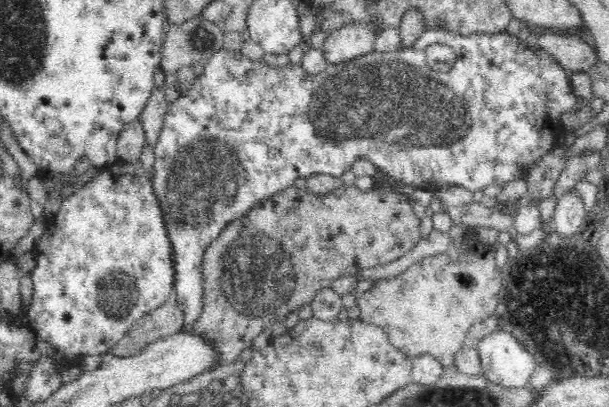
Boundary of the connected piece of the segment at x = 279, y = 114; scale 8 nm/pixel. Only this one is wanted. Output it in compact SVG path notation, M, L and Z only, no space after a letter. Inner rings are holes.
M400 24L398 25L388 25L388 27L384 27L382 31L377 32L377 38L375 39L375 48L372 52L364 53L364 55L360 55L360 57L354 57L354 59L350 59L350 61L340 61L340 63L328 64L327 68L324 69L323 72L320 73L308 73L307 69L304 69L304 66L300 64L292 64L289 63L286 66L280 66L278 68L271 67L267 62L262 60L261 62L254 62L252 60L247 59L242 56L241 52L234 52L232 50L226 50L225 48L220 48L218 51L214 51L209 58L203 63L204 71L202 71L202 75L200 77L194 79L194 83L192 83L192 87L186 91L186 95L182 95L182 97L178 97L174 103L169 103L168 110L164 113L164 121L162 121L162 125L160 127L160 135L156 139L156 145L153 146L155 153L155 164L153 166L153 175L151 180L154 183L154 189L156 197L159 198L160 205L163 208L164 217L166 217L167 222L167 230L168 235L171 238L172 245L174 245L175 252L175 291L173 294L173 298L178 300L178 302L184 303L184 316L186 316L186 321L184 325L184 329L182 331L190 331L191 327L195 321L196 317L200 316L201 306L203 305L203 285L200 284L200 264L203 262L203 255L206 247L210 245L211 240L216 238L220 231L228 224L231 220L236 218L240 218L245 215L246 211L253 207L253 204L256 201L259 201L261 198L268 198L270 194L274 194L280 192L281 190L285 190L287 187L292 186L292 183L296 181L299 177L308 178L309 176L315 173L332 173L336 174L336 177L341 177L343 173L348 171L353 163L353 160L358 157L367 158L369 162L375 165L379 170L383 170L389 176L393 177L393 179L398 179L398 181L402 181L405 185L412 185L420 188L421 185L424 187L438 187L438 185L462 185L462 187L466 187L466 189L470 189L470 191L478 191L480 189L484 190L488 185L492 185L492 183L496 183L496 185L503 186L504 184L516 180L518 178L523 178L528 173L528 169L532 166L532 162L536 159L541 158L542 156L549 153L552 149L554 149L554 145L556 145L556 139L558 139L562 135L562 128L560 128L560 117L566 113L573 113L579 109L582 109L586 103L591 101L586 101L584 104L581 101L577 101L574 98L574 94L570 92L570 84L568 84L568 74L552 56L548 56L544 50L540 50L539 48L530 49L527 47L526 43L522 44L517 36L510 35L506 31L497 33L495 36L485 36L484 34L472 34L469 36L465 36L464 34L459 34L450 30L438 30L432 28L426 28L418 37L417 41L412 43L412 47L404 50L400 50L400 43L398 43L398 47L392 47L390 43L396 43L396 35L394 35L394 31L398 31L398 39L400 39ZM434 43L438 43L438 45L448 45L448 47L452 48L454 51L454 55L456 55L456 59L454 61L454 65L452 65L451 69L436 69L436 59L434 59L434 63L428 63L428 57L430 57L430 53L428 53L428 47L432 47Z

